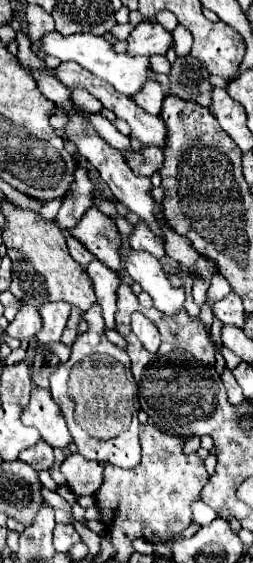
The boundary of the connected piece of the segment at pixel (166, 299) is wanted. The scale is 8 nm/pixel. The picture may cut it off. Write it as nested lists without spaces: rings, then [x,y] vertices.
[[[122,249],[124,257],[124,269],[126,273],[142,285],[146,293],[154,299],[154,307],[162,311],[164,315],[176,315],[184,305],[184,289],[176,289],[170,285],[168,275],[162,271],[160,261],[150,255],[148,251],[134,251],[134,249]]]

